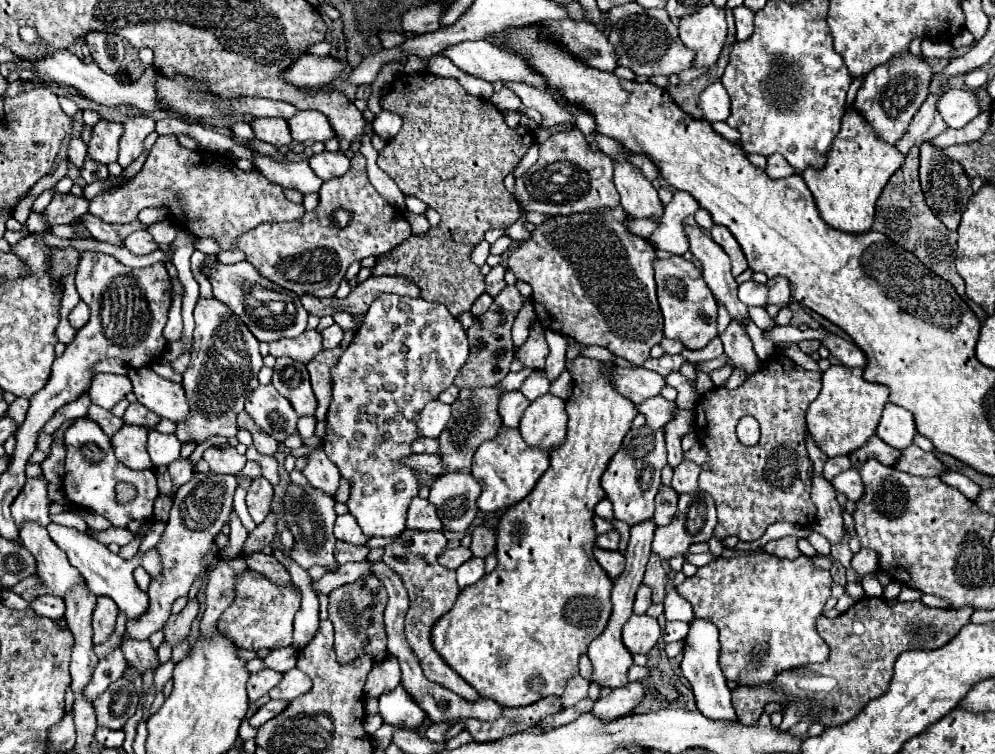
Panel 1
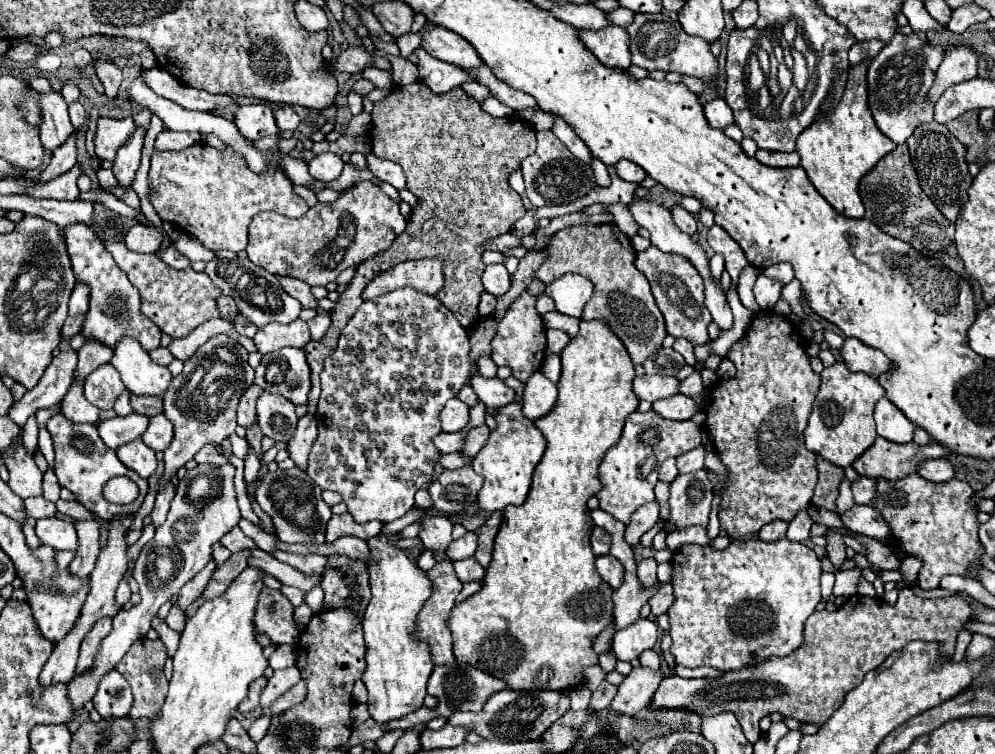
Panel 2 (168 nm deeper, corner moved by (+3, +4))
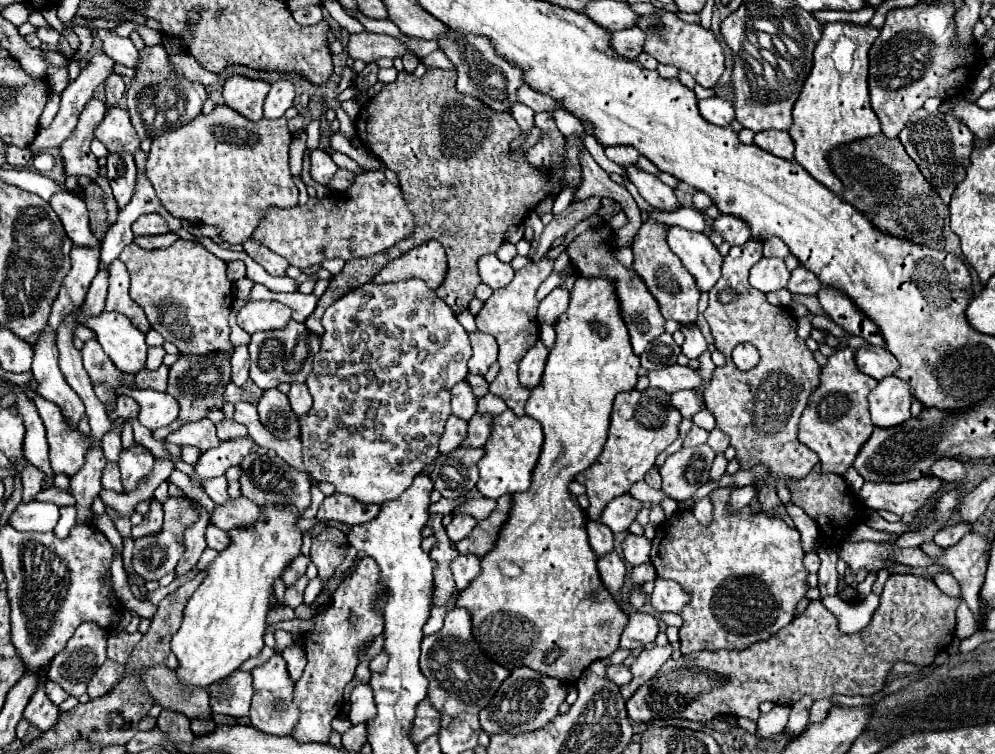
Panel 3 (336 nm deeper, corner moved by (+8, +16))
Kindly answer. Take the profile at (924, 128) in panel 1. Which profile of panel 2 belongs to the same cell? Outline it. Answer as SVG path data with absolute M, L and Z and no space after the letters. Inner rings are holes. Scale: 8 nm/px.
M967 44L951 46L945 54L943 64L937 70L935 84L929 90L929 100L937 102L949 86L975 78L977 70L979 70L977 64L979 64L979 54L971 46L967 46Z

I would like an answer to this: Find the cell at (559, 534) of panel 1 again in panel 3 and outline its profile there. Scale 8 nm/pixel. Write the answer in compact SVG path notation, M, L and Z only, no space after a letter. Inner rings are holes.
M578 276L576 284L574 284L574 290L570 292L570 306L568 310L564 312L564 316L560 316L560 322L556 322L556 344L554 348L550 350L550 356L546 360L546 370L544 370L544 380L542 384L536 386L536 390L530 392L530 398L526 402L526 414L534 420L538 420L542 424L542 430L544 430L544 444L542 444L542 452L540 452L540 458L538 458L538 464L532 472L532 486L528 492L520 492L520 494L514 494L512 496L512 510L510 510L510 516L508 520L504 522L504 526L500 528L500 536L496 538L496 544L494 548L482 558L482 570L480 574L472 580L472 584L468 584L466 590L460 590L458 594L458 600L456 600L456 606L458 608L466 608L472 616L472 636L474 640L478 642L478 646L484 650L484 654L498 662L500 666L512 670L516 666L528 666L536 672L542 672L546 676L552 676L552 678L558 678L566 684L572 684L576 682L582 672L596 660L600 658L606 658L610 656L614 650L616 650L616 644L620 640L620 628L624 628L624 624L628 622L628 614L626 612L620 612L620 608L616 608L616 602L612 598L612 594L608 592L608 588L604 586L604 582L600 580L600 574L598 574L598 568L596 568L596 560L598 556L592 552L590 544L588 544L588 536L586 536L586 514L582 512L582 508L576 504L576 496L568 490L570 482L574 482L576 474L588 470L596 458L600 456L602 452L602 446L606 444L606 434L608 434L608 428L610 428L610 412L612 412L612 404L614 404L614 398L620 394L620 392L628 392L636 386L636 380L638 380L638 368L640 368L640 360L638 356L632 352L632 346L630 346L630 336L628 336L628 330L624 328L624 322L620 320L620 306L618 306L618 300L616 300L616 292L612 288L612 282L610 280L604 280L604 278L592 278L592 280L584 280L582 276Z

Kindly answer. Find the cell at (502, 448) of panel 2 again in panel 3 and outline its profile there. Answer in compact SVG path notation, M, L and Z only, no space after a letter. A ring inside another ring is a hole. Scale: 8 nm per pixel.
M512 410L496 416L488 442L482 446L484 458L478 462L480 480L476 488L486 498L500 498L504 494L516 494L528 490L532 482L532 470L536 466L542 448L542 426L530 416L516 416Z

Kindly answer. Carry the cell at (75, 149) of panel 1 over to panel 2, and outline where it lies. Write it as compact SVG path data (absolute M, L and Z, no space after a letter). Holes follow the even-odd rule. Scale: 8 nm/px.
M57 92L41 94L41 142L47 150L61 146L61 140L67 140L73 126L67 114L67 102Z

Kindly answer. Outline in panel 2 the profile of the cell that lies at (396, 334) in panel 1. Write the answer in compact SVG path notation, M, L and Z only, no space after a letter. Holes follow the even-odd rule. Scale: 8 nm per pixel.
M399 288L399 290L393 290L385 296L381 296L381 298L373 298L369 302L365 300L357 308L357 312L349 318L347 326L341 330L339 344L337 344L335 352L329 358L325 358L325 370L321 372L321 388L323 390L321 390L321 398L319 398L319 406L317 406L319 436L317 436L317 440L311 448L311 454L309 454L307 474L321 490L333 490L333 492L341 494L341 498L347 504L347 510L355 518L355 522L369 522L369 520L381 520L383 524L393 522L393 520L401 518L403 514L407 514L409 508L413 508L415 492L419 488L431 484L437 460L441 458L441 452L433 444L433 436L443 432L439 414L441 414L441 408L445 406L445 402L455 398L459 394L459 390L469 384L469 376L471 376L469 350L471 348L469 348L467 330L457 322L453 312L449 312L435 296L417 292L415 288Z

